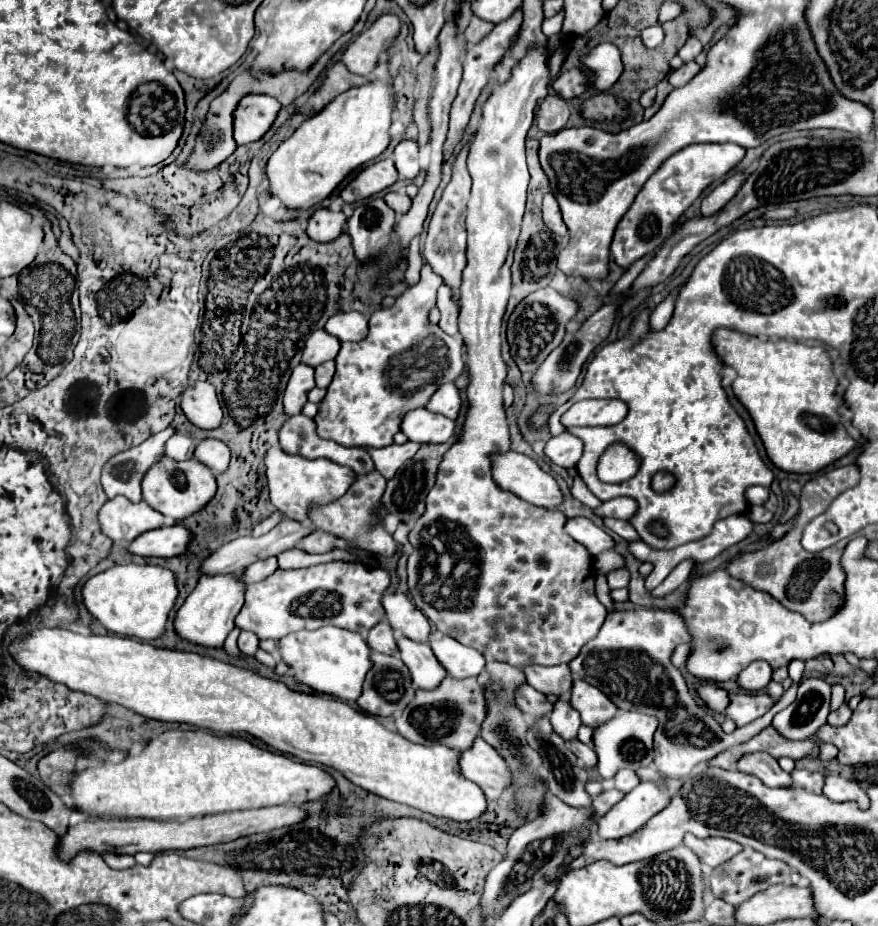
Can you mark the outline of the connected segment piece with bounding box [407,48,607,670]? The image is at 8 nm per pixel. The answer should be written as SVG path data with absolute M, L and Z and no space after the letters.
M531 48L529 54L513 70L507 84L499 86L483 106L483 122L479 126L477 138L469 152L469 172L473 178L469 212L467 212L467 266L463 270L461 312L459 312L459 334L465 344L465 366L467 366L467 414L463 422L463 432L455 444L445 452L435 486L427 494L427 508L417 522L435 522L435 562L445 574L445 580L423 580L419 546L409 556L407 576L409 594L415 606L429 618L429 622L443 634L449 634L457 642L479 650L485 658L507 662L515 668L527 666L557 666L569 664L579 656L581 648L595 638L601 628L607 610L599 604L595 596L593 560L587 548L575 542L565 532L567 516L559 510L547 510L533 506L513 492L499 488L493 480L491 456L505 454L511 450L507 414L503 404L503 384L507 376L507 366L501 358L501 320L507 308L511 292L511 264L513 252L519 236L521 218L525 212L525 194L529 172L525 164L525 136L533 122L535 104L547 96L547 56L545 48Z

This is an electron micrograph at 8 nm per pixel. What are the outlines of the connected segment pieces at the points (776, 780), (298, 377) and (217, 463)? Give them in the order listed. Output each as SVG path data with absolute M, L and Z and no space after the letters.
M751 752L743 754L737 762L735 768L747 774L757 774L763 784L777 788L777 786L791 786L791 776L781 770L779 762L773 756L767 756L767 752Z
M299 364L287 384L285 398L283 398L283 408L287 416L297 416L303 410L303 404L307 402L307 392L315 386L313 380L313 370L305 364Z
M201 440L195 448L195 458L213 470L213 474L223 474L229 468L231 450L219 440Z

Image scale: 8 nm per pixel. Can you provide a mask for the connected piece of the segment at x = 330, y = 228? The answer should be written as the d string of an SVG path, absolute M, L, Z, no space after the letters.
M317 208L307 220L307 234L317 242L331 242L343 232L345 214L329 208Z

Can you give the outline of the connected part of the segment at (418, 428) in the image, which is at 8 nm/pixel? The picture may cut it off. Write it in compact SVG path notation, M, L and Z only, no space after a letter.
M427 408L407 412L403 418L403 434L419 444L445 444L455 438L455 420L433 414Z

